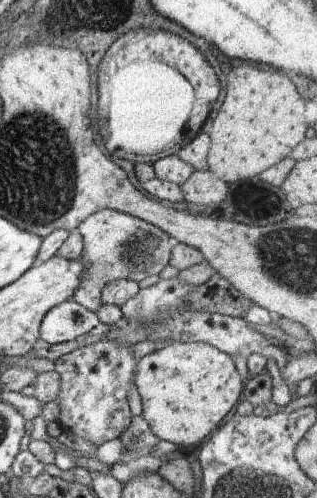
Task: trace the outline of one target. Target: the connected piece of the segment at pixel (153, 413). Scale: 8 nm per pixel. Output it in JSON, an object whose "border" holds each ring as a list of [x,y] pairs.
{"border":[[[204,341],[174,342],[163,349],[158,348],[138,361],[135,373],[134,380],[142,401],[142,418],[158,438],[178,446],[202,445],[203,441],[218,428],[222,418],[242,400],[245,380],[240,376],[235,360],[230,354]]]}

